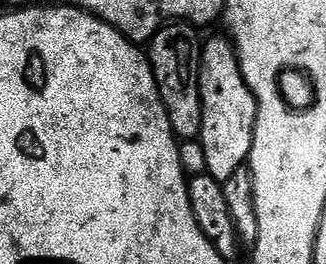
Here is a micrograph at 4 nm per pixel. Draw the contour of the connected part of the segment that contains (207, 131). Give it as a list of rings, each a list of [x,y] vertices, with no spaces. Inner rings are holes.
[[[228,38],[204,40],[201,48],[199,93],[203,109],[199,142],[207,156],[207,174],[223,184],[235,174],[235,169],[248,164],[257,120],[257,102],[251,89],[243,81],[237,49]]]

